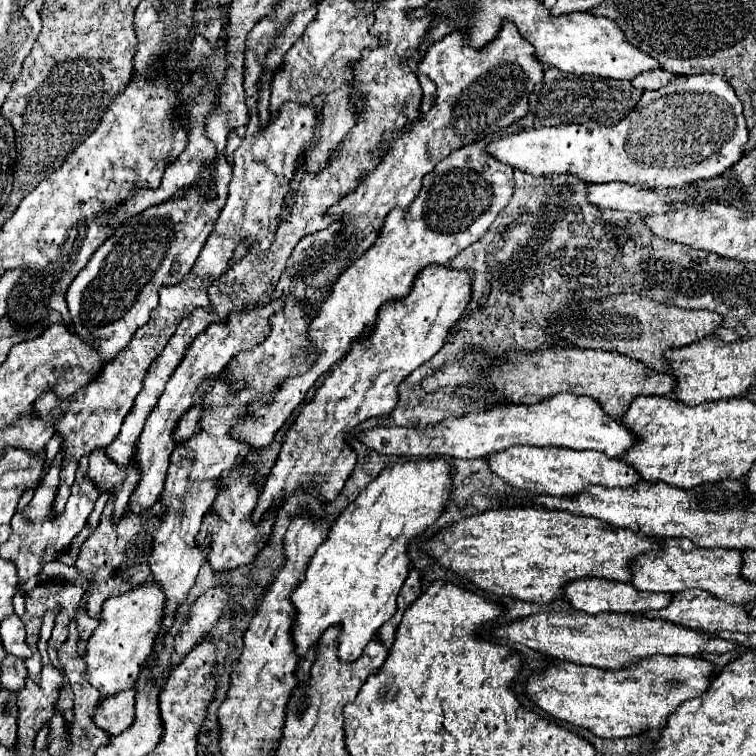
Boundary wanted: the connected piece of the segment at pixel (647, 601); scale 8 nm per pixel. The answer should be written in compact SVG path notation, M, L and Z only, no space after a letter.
M581 579L575 583L567 585L565 591L565 599L579 611L585 613L601 613L601 611L613 611L613 613L643 613L649 609L663 609L671 603L673 595L671 593L645 593L645 591L637 591L633 585L623 585L623 583L615 583L609 579Z

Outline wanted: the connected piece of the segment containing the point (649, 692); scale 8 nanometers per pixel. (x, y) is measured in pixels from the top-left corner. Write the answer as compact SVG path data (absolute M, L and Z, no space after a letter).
M647 657L647 661L635 661L629 669L621 671L609 671L589 665L577 665L577 663L561 663L551 665L541 675L535 675L527 683L527 695L533 703L537 703L541 709L551 713L553 717L585 727L593 731L597 737L633 737L651 729L665 729L667 717L677 709L679 703L703 695L711 681L713 681L713 663L703 657Z

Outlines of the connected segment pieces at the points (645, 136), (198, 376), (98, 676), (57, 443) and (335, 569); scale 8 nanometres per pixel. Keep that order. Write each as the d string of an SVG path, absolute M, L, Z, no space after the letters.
M693 75L677 77L657 91L645 91L635 109L613 127L603 127L587 121L581 125L573 123L563 127L531 129L509 135L501 141L493 141L489 145L489 151L501 163L527 171L531 175L573 173L587 183L623 181L643 183L649 187L685 187L697 183L699 179L713 179L729 171L731 165L743 157L747 143L749 129L743 117L743 107L731 85L719 75Z
M275 299L269 301L267 305L259 305L253 307L251 311L233 311L231 315L227 315L227 319L223 323L211 323L201 335L195 337L195 341L189 345L183 361L179 363L179 367L175 369L175 373L171 375L171 379L165 385L163 395L159 397L159 403L155 405L155 409L151 411L151 415L147 417L147 423L143 427L143 433L139 437L137 443L137 461L141 465L141 479L129 499L129 509L135 513L141 513L145 509L149 509L157 497L163 491L165 485L165 477L167 477L167 467L169 467L169 455L175 447L175 427L179 423L179 419L199 401L203 399L203 391L199 389L201 381L207 379L215 379L223 373L223 369L227 367L227 363L237 357L237 353L241 351L249 351L255 345L263 343L265 337L269 335L269 317L273 313L277 313L277 309L283 307L283 299Z
M155 581L137 585L135 589L107 599L101 611L99 627L87 641L87 679L101 691L103 697L131 689L139 679L141 669L153 653L155 639L161 631L165 613L165 591Z
M55 433L49 443L46 446L46 458L45 458L45 469L43 473L43 477L45 473L48 471L49 466L53 459L55 458L56 454L61 448L61 443L62 443L62 436L58 433Z
M441 457L393 463L341 511L327 541L311 557L305 581L291 595L297 609L295 647L299 657L317 643L327 627L341 623L339 659L355 661L379 627L395 615L395 599L409 573L409 545L445 511L453 473L455 469Z

